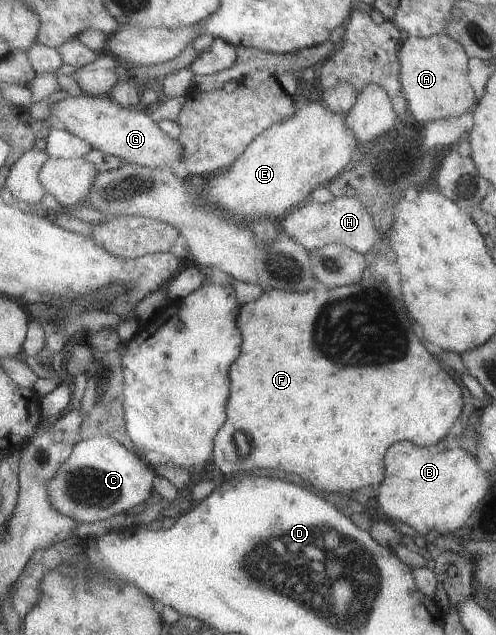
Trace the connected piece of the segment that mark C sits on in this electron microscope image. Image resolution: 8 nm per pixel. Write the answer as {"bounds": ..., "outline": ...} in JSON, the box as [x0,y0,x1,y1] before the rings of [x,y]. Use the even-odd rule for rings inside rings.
{"bounds":[46,430,156,524],"outline":[[[100,430],[80,440],[76,445],[70,458],[58,468],[56,474],[49,476],[46,487],[48,496],[53,500],[53,506],[63,515],[84,524],[96,524],[102,522],[116,514],[126,513],[130,508],[136,508],[138,504],[146,502],[152,495],[152,488],[156,478],[153,467],[148,466],[138,453],[132,453],[126,450],[122,444],[119,444],[112,437],[103,434]]]}

